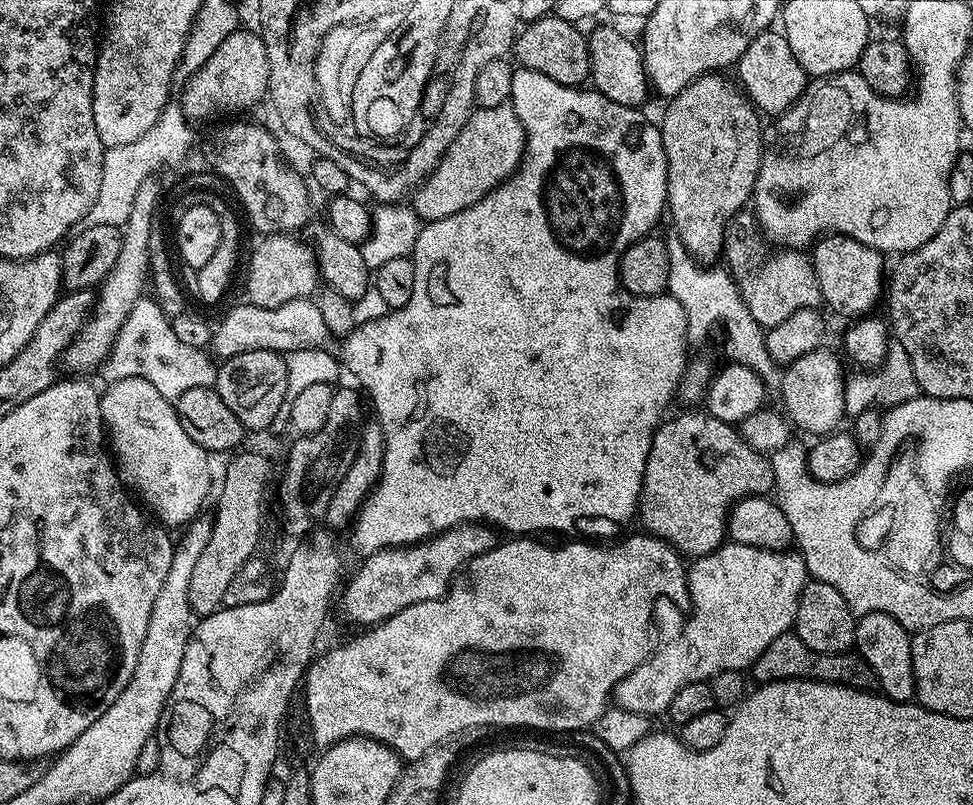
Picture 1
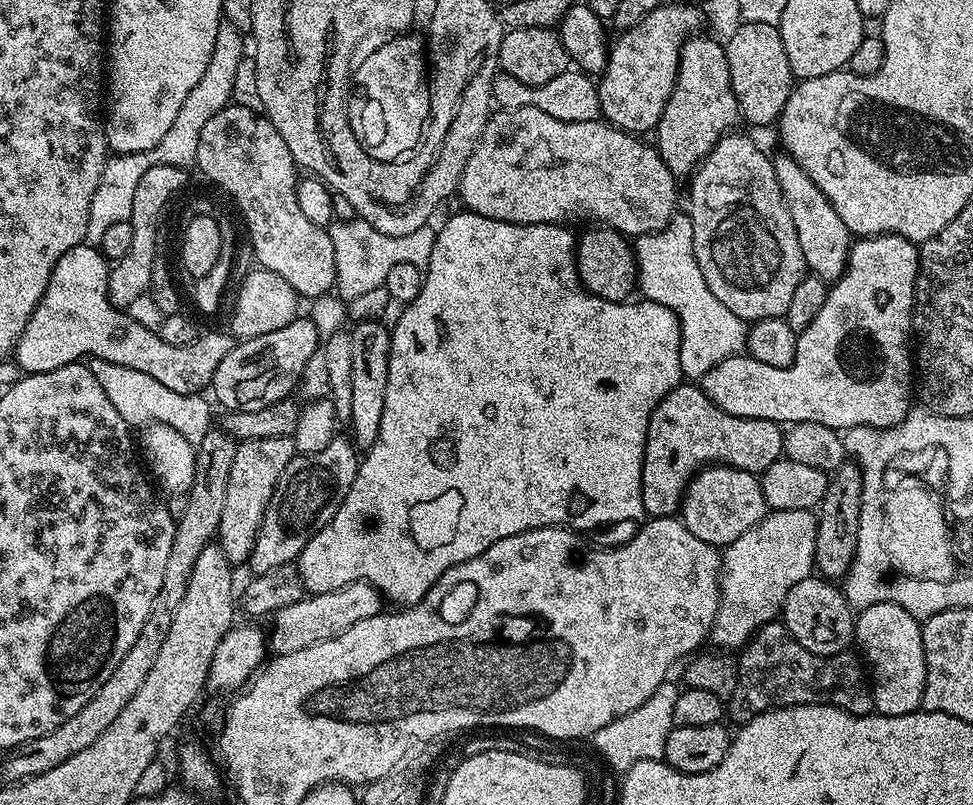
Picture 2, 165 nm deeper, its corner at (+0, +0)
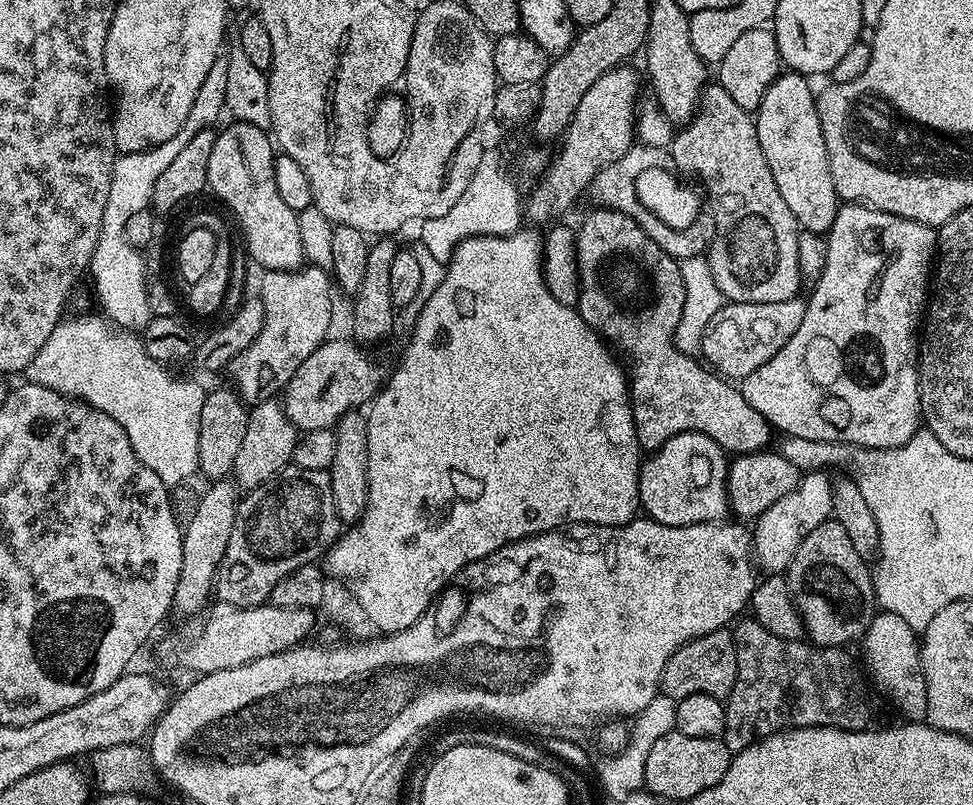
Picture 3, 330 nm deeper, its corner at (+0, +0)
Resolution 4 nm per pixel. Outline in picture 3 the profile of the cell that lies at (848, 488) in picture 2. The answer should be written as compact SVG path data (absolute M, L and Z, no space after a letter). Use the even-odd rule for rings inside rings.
M834 518L822 522L822 526L814 526L806 538L802 538L802 546L794 554L786 573L788 593L792 595L794 606L804 624L807 639L817 648L844 648L852 646L866 634L873 616L878 611L876 591L872 588L873 573L869 565L854 550L850 543L850 534Z

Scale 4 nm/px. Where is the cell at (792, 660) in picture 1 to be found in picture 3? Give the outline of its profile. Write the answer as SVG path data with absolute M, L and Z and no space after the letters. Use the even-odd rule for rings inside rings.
M737 619L731 629L736 647L736 681L732 693L726 697L726 726L722 737L729 752L741 752L765 736L786 732L789 728L841 728L847 732L862 732L869 727L866 676L857 657L855 660L848 653L851 651L817 648L803 639L778 638L778 634L770 634L756 619L744 619Z

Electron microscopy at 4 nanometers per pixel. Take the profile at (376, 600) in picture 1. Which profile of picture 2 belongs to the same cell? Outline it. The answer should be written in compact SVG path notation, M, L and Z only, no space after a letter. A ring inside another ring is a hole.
M364 580L345 588L335 588L326 594L305 595L303 600L294 602L294 606L286 606L271 617L271 651L277 656L285 656L294 654L294 650L306 650L306 646L314 646L314 642L338 638L338 634L350 630L350 626L363 622L365 618L374 618L380 611L382 597L379 590Z

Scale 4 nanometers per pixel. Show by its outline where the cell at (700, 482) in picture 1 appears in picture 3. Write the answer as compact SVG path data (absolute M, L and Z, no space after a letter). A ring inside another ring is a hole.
M597 207L595 211L590 213L581 222L580 228L578 227L576 232L576 265L580 271L580 302L578 311L581 318L591 328L595 328L609 345L615 346L617 349L620 347L628 355L629 362L632 363L632 372L630 368L630 403L632 405L632 417L636 423L636 437L641 449L645 453L651 454L657 448L661 448L667 440L674 438L678 434L697 432L698 434L706 434L706 438L714 438L714 442L718 442L718 446L728 454L745 456L751 452L765 451L771 445L768 443L771 442L772 436L774 437L774 429L768 420L762 418L762 414L758 414L758 410L754 410L754 406L750 406L750 402L746 402L746 398L741 394L739 387L735 383L729 382L725 377L713 371L711 367L705 366L695 355L679 352L676 348L674 337L676 335L676 327L678 326L678 318L682 318L682 306L686 306L686 288L682 286L682 276L678 261L670 254L666 254L666 250L662 250L657 242L652 241L648 234L640 228L639 223L637 223L634 217L606 207Z

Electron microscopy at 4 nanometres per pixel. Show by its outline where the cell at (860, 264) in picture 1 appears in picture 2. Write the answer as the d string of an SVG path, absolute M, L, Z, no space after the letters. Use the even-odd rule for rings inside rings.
M777 155L772 165L774 174L778 174L778 186L782 186L786 210L790 210L794 230L798 230L798 246L802 246L805 269L822 281L836 281L848 266L848 250L854 243L853 233L848 231L846 222L838 218L838 210L830 206L826 194L822 194L822 190L810 182L810 174L806 174L806 170L802 170L792 156Z

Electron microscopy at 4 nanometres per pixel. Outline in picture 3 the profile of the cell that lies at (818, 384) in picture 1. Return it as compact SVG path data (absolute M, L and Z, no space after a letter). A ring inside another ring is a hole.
M800 298L786 302L725 303L718 314L710 318L704 331L700 343L703 359L729 381L745 380L762 366L762 362L770 362L790 338L794 338L794 330L798 330L798 322L802 322L804 305L805 301Z

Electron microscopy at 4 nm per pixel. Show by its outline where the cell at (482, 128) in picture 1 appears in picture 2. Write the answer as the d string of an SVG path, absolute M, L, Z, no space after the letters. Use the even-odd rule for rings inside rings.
M530 105L522 106L520 109L506 109L493 111L486 122L486 130L482 130L482 138L470 154L470 162L466 162L466 170L460 179L458 196L464 199L463 207L469 212L477 212L480 216L501 220L507 224L547 224L563 223L578 213L586 218L597 218L595 220L601 225L612 227L617 232L624 234L629 238L635 238L646 233L654 233L664 229L672 216L677 213L676 202L678 192L676 184L677 177L668 166L662 161L662 158L651 143L644 143L637 135L624 132L613 127L604 120L594 120L588 122L566 122L549 116L545 111L532 108Z

